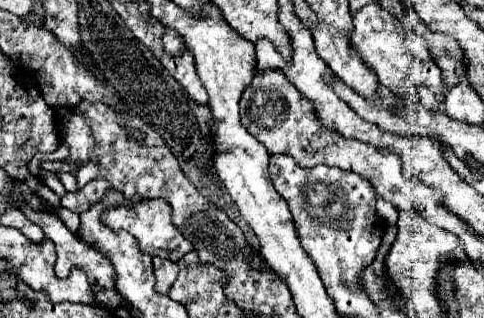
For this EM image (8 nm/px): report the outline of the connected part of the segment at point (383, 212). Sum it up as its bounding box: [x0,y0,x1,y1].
[376,195,398,226]

